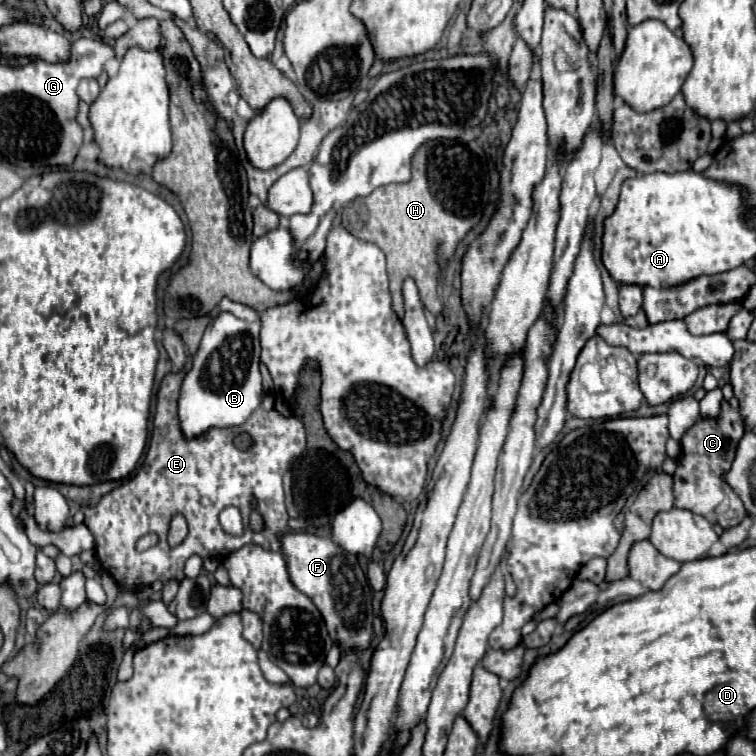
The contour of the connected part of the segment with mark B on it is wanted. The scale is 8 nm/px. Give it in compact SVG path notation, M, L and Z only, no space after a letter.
M223 298L219 314L205 328L201 346L193 358L193 368L183 380L179 398L179 420L187 438L199 436L209 428L241 426L259 408L263 398L259 374L259 312L247 304Z

